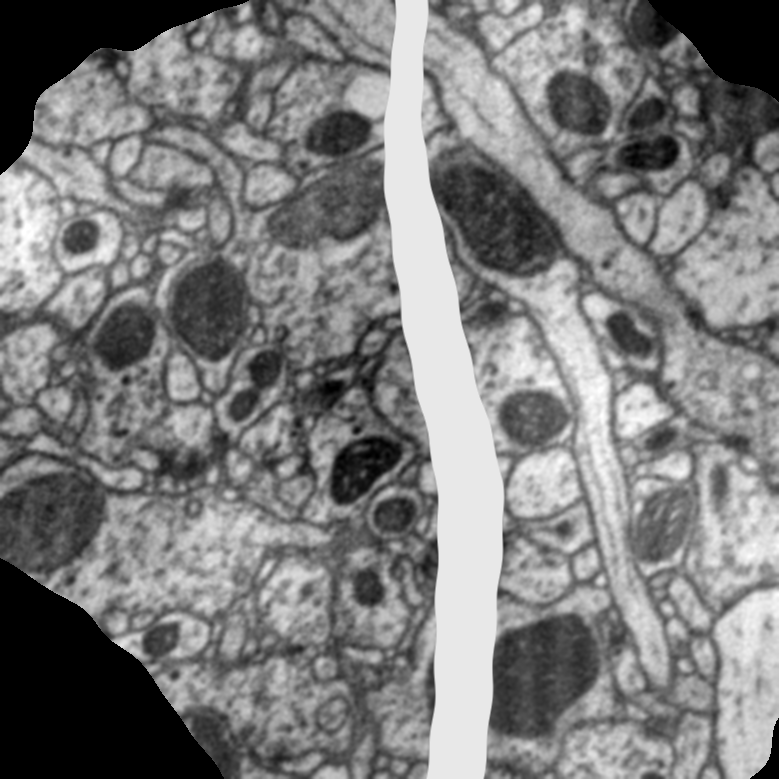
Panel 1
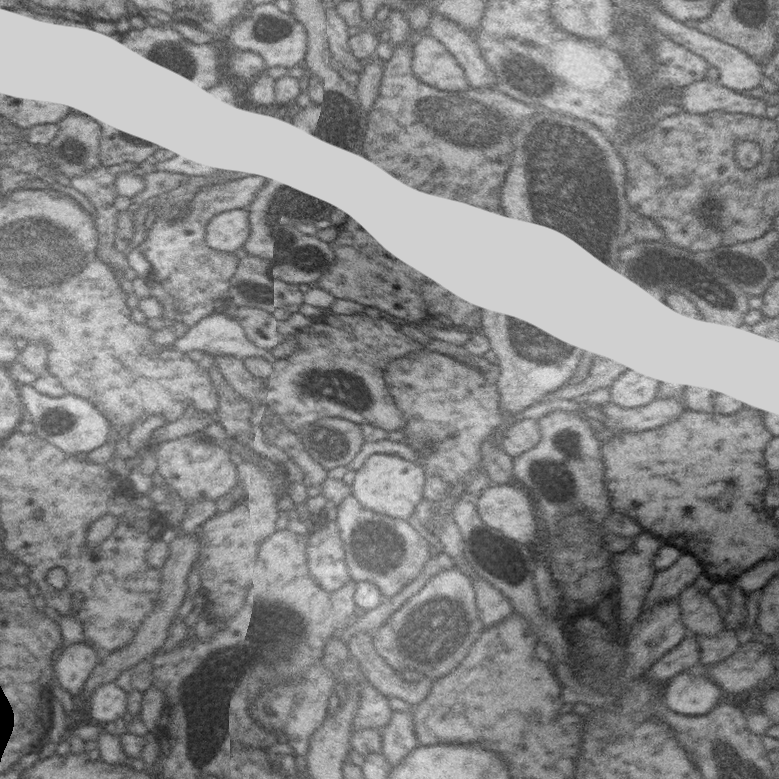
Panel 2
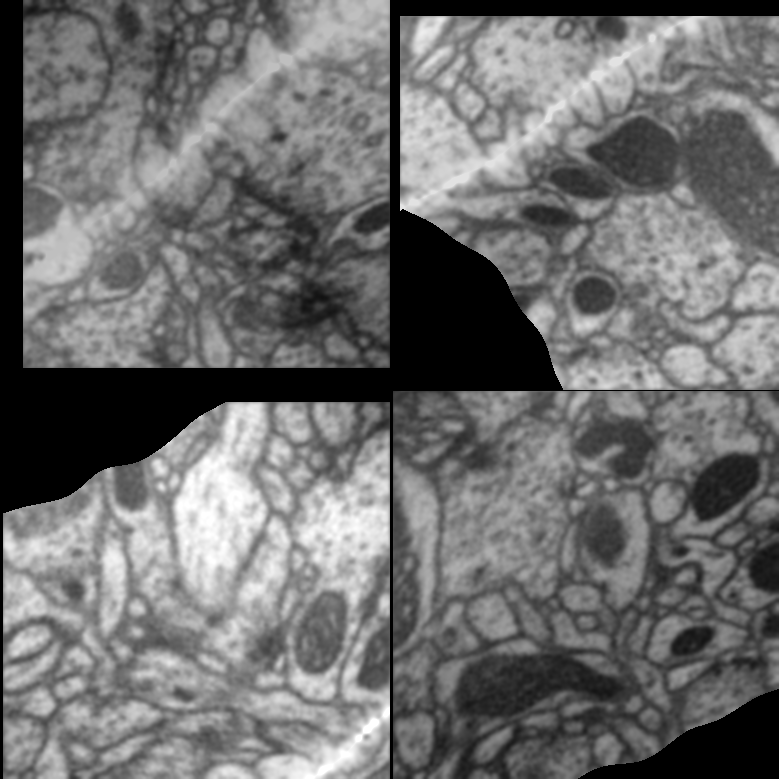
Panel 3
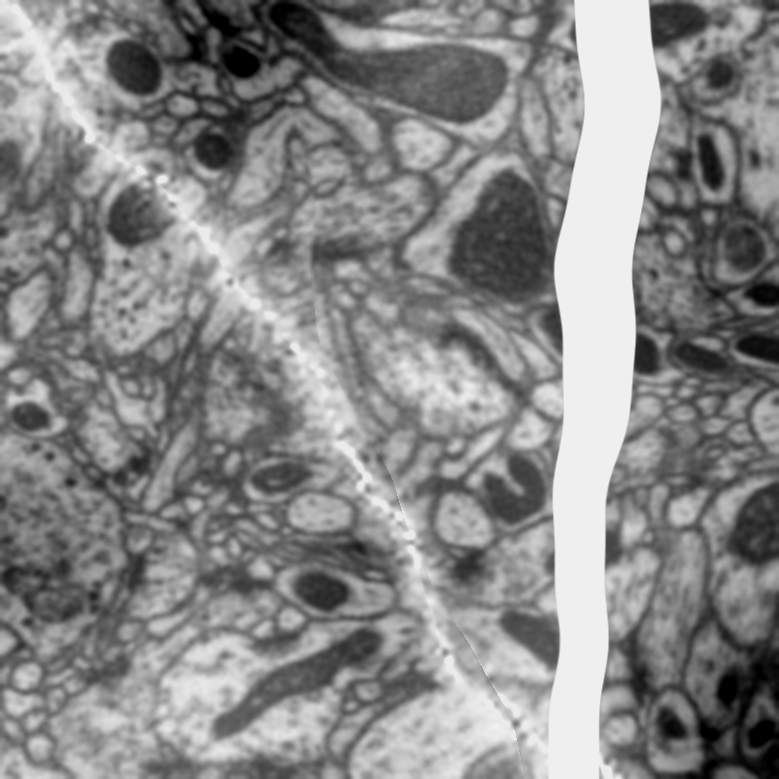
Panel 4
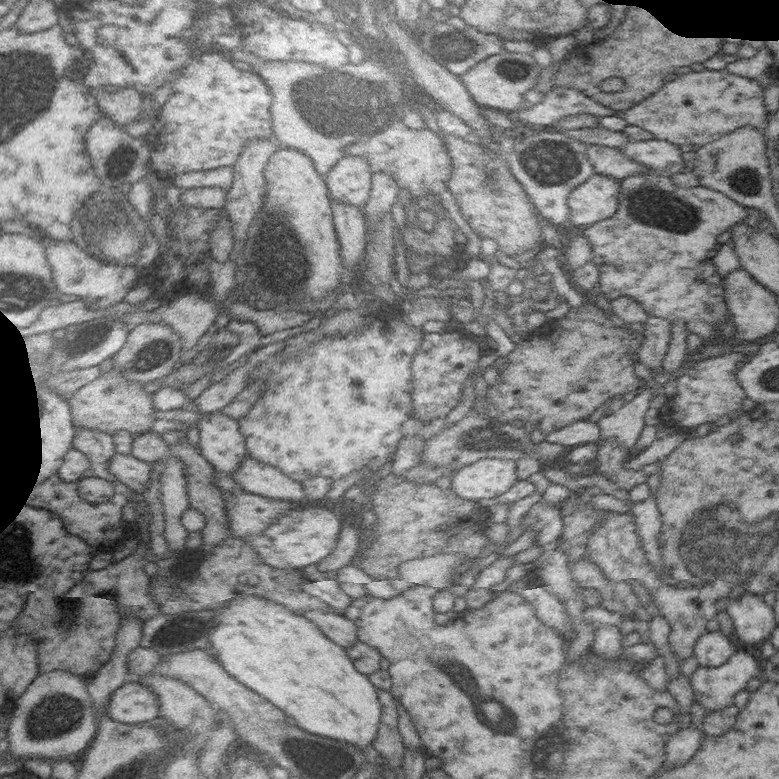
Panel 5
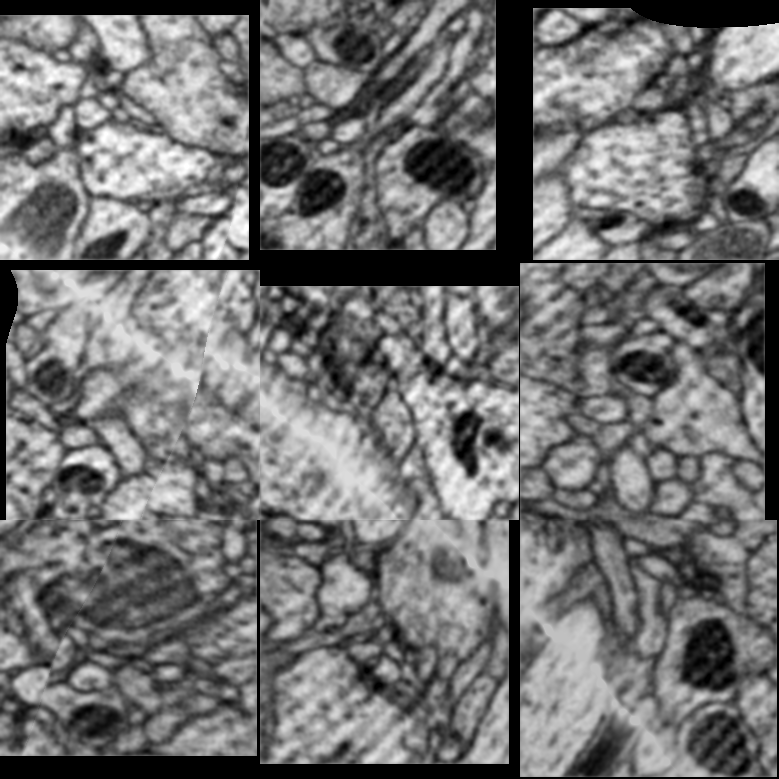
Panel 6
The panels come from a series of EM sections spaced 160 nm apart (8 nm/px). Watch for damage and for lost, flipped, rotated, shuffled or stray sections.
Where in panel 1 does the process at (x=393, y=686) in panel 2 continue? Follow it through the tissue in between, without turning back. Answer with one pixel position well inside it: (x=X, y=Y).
(x=532, y=674)

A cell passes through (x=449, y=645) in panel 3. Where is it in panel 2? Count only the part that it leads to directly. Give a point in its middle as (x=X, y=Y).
(x=463, y=45)

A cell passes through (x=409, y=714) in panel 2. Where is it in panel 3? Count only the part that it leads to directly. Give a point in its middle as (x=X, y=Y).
(x=281, y=498)

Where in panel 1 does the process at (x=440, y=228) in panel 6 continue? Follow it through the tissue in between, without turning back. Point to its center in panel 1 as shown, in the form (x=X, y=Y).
(x=264, y=184)

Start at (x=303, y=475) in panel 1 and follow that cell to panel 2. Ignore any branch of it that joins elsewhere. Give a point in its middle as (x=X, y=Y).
(x=253, y=389)

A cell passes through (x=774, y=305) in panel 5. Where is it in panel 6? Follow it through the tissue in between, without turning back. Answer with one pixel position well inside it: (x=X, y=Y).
(x=116, y=436)

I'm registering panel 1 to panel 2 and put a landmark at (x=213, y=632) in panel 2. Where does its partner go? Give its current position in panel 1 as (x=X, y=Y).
(x=420, y=673)

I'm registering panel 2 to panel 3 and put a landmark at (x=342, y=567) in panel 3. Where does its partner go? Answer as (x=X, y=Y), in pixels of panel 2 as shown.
(x=378, y=666)

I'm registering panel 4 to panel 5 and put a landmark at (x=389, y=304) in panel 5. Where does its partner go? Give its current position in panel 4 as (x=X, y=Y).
(x=354, y=270)

